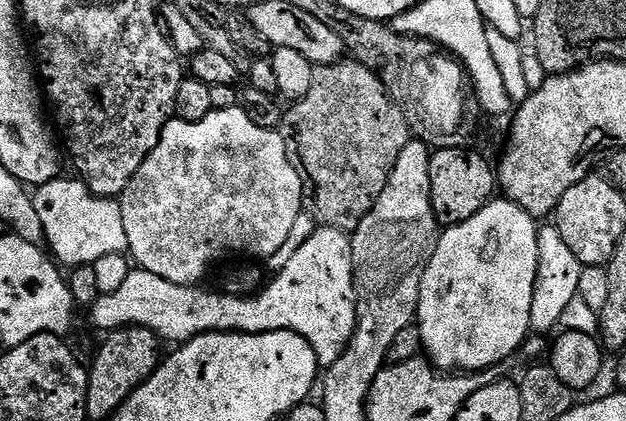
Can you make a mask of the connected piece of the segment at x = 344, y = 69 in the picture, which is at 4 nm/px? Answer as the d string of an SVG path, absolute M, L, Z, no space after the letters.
M350 57L337 63L316 66L309 93L305 93L303 99L294 100L284 110L281 134L285 149L291 154L291 164L301 177L306 214L313 216L320 227L332 227L348 233L355 231L373 205L377 205L377 197L385 193L393 165L397 165L397 157L401 157L401 149L405 149L405 145L413 139L405 113L401 113L385 89L379 72L370 71Z

